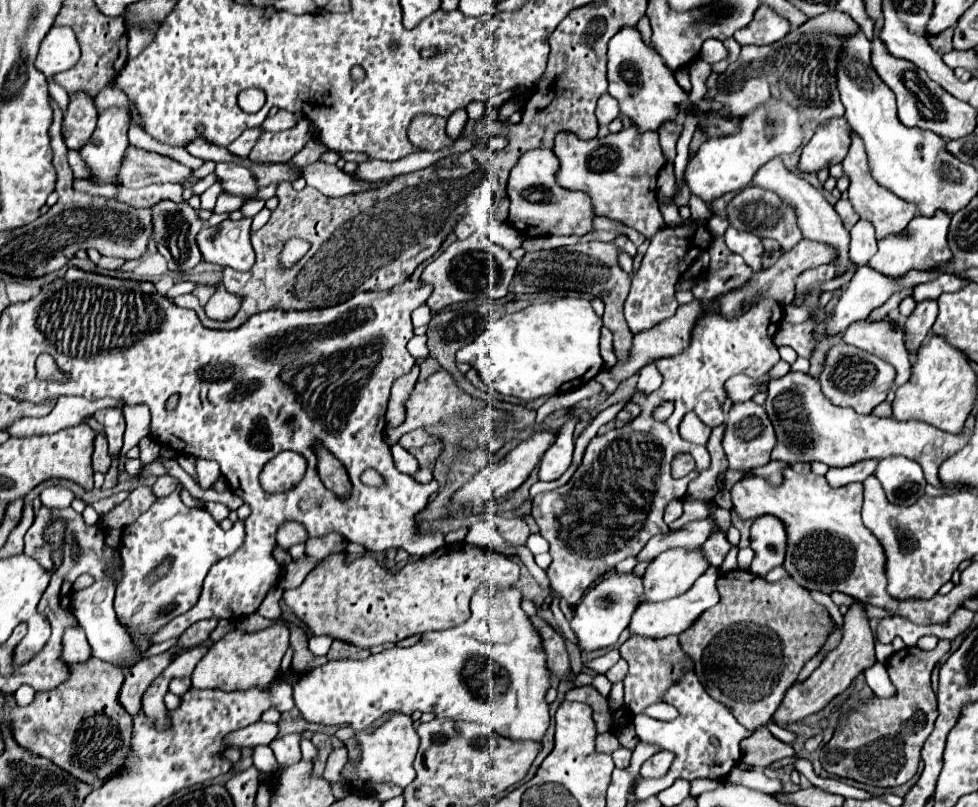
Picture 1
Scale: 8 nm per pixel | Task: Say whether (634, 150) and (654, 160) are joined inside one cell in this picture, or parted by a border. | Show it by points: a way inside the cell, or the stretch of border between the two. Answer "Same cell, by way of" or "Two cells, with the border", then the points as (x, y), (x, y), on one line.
Same cell, by way of (641, 156)

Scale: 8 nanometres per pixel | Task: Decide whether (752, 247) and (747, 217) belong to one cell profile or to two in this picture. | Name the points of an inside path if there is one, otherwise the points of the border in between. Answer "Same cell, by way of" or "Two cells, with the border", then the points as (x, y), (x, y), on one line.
Two cells, with the border (730, 226), (739, 228), (739, 230), (745, 229), (751, 231), (752, 233), (755, 233), (756, 235), (759, 235), (763, 238)

